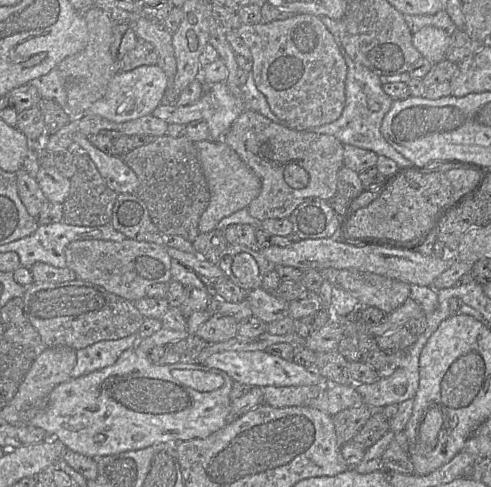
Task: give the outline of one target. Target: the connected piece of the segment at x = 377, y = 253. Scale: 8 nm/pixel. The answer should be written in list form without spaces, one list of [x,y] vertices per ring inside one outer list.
[[[335,237],[300,239],[287,247],[271,245],[259,251],[272,266],[283,265],[299,270],[316,269],[318,271],[327,268],[357,269],[418,286],[432,286],[434,280],[457,260],[454,257],[454,253],[449,253],[446,258],[437,258],[433,255],[423,255],[419,251],[380,246],[353,246],[342,243]]]

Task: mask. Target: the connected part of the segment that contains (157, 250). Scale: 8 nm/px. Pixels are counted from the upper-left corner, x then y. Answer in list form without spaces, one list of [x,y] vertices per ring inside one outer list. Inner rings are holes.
[[[128,238],[121,242],[78,240],[66,246],[65,258],[67,268],[75,272],[77,279],[96,284],[132,303],[145,297],[153,285],[172,280],[172,258],[162,243],[139,242]]]

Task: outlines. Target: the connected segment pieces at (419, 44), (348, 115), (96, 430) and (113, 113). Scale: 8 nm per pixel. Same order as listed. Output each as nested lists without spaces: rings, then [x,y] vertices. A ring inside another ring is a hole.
[[[425,26],[412,36],[414,47],[423,58],[433,64],[446,60],[445,55],[450,42],[451,34],[434,26]]]
[[[321,17],[322,22],[334,36],[339,46],[340,52],[347,64],[348,72],[345,82],[346,103],[341,116],[334,122],[318,127],[313,127],[307,131],[332,135],[338,139],[343,145],[353,145],[358,148],[371,150],[378,156],[385,156],[398,164],[398,168],[410,165],[410,161],[393,148],[381,134],[381,124],[385,115],[389,112],[393,102],[395,101],[382,88],[380,77],[371,72],[366,67],[354,62],[346,53],[341,45],[339,37],[339,20],[333,20],[329,17]],[[373,98],[380,103],[380,110],[371,112],[367,107],[367,99]]]
[[[209,309],[196,311],[186,318],[185,331],[161,328],[124,351],[113,365],[59,384],[51,391],[45,410],[37,413],[26,424],[44,430],[50,439],[59,440],[67,450],[91,458],[140,450],[157,443],[177,445],[178,442],[195,438],[208,438],[232,420],[230,392],[234,380],[223,370],[208,368],[185,358],[174,364],[154,364],[147,354],[155,346],[169,347],[174,341],[195,334],[211,316]]]
[[[158,65],[139,66],[131,71],[118,72],[109,82],[105,95],[94,102],[87,112],[83,114],[94,114],[115,123],[127,122],[137,118],[150,115],[163,101],[164,93],[168,86],[168,78]]]

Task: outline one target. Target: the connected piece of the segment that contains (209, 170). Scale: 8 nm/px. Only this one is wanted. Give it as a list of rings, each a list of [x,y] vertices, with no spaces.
[[[203,140],[195,142],[195,147],[210,189],[210,202],[198,225],[200,233],[207,233],[217,229],[217,224],[223,218],[238,210],[247,209],[260,194],[262,183],[257,174],[224,141]]]

